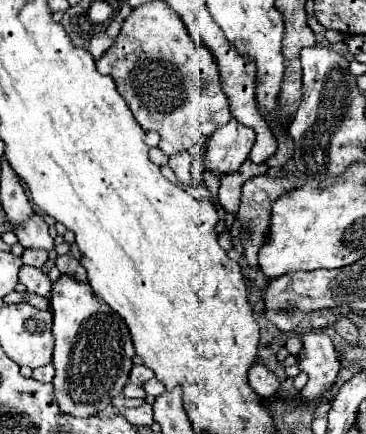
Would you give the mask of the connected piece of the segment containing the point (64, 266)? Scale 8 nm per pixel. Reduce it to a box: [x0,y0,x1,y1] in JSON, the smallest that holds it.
[55,253,86,282]

